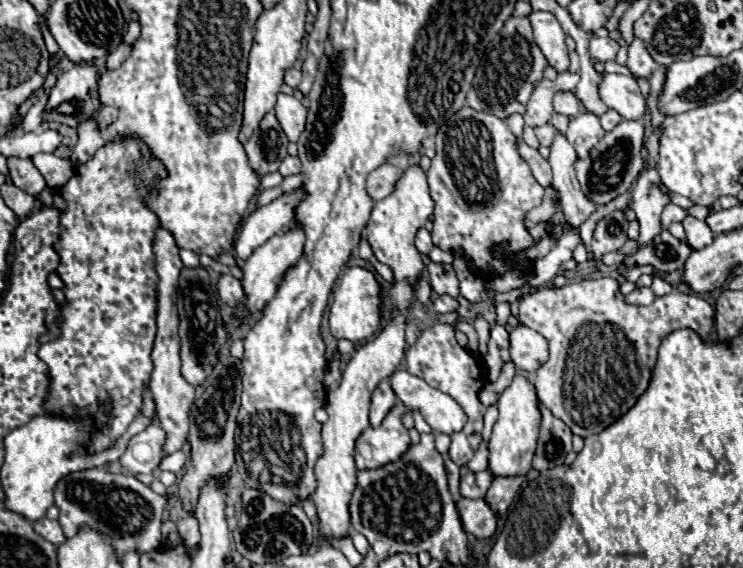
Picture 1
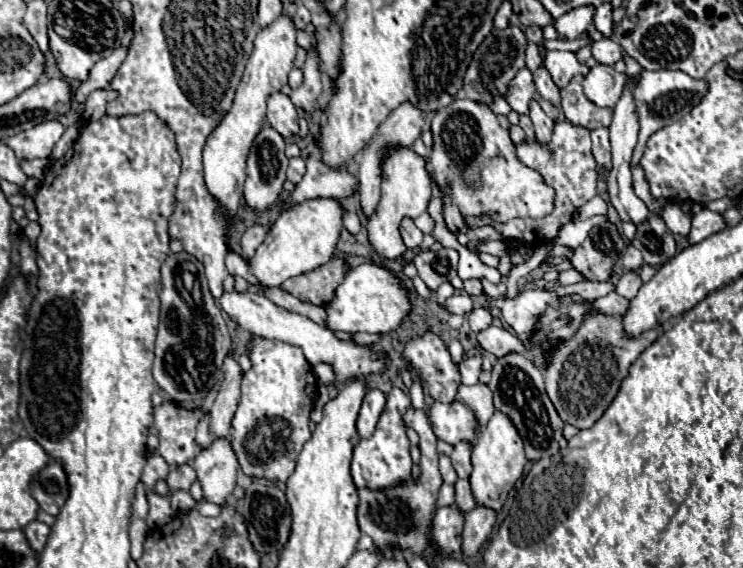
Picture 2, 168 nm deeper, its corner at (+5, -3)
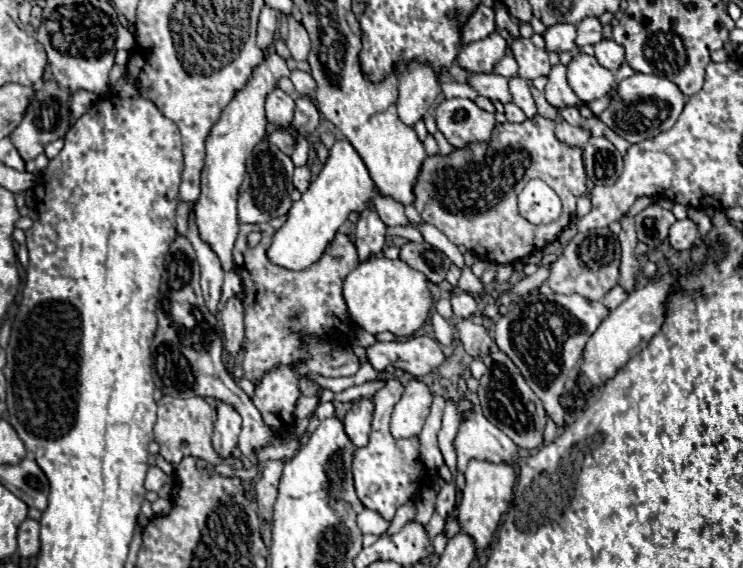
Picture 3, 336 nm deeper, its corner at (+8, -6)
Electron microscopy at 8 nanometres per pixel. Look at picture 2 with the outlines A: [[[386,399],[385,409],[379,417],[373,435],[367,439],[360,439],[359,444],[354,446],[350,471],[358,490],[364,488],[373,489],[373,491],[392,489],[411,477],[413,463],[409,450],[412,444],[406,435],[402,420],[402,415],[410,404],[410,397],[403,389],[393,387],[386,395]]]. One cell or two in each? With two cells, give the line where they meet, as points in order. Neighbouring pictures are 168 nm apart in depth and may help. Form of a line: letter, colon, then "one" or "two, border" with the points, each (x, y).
A: one

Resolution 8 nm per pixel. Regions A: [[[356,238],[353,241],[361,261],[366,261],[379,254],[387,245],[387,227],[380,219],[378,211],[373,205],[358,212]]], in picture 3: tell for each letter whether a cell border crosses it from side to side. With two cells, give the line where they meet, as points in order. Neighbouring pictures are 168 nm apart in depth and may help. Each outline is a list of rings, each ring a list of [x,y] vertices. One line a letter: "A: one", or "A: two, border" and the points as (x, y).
A: one

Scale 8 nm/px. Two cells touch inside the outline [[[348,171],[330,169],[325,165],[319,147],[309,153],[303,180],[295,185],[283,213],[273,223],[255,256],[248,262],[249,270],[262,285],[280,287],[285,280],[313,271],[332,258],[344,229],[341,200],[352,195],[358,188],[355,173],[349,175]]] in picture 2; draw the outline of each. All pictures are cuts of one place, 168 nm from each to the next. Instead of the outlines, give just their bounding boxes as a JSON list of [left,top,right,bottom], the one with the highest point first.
[[285,148,358,207],[248,197,344,287]]

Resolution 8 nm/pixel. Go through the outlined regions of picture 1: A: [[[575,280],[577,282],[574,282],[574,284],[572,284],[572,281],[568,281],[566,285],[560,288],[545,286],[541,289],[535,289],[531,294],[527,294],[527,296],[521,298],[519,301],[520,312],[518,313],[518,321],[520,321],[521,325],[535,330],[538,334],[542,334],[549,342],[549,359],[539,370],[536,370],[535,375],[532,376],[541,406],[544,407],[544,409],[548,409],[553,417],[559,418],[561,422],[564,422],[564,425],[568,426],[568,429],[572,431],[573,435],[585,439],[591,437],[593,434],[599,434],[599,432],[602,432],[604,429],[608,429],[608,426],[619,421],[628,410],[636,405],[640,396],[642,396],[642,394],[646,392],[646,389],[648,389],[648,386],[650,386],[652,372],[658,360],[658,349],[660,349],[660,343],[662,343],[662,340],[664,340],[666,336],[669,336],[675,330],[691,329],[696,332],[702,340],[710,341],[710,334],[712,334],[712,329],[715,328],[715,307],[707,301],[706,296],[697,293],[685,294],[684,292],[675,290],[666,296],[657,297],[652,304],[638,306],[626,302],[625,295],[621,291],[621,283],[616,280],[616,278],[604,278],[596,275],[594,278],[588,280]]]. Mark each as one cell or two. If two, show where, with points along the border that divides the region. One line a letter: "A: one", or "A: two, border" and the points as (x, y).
A: one

